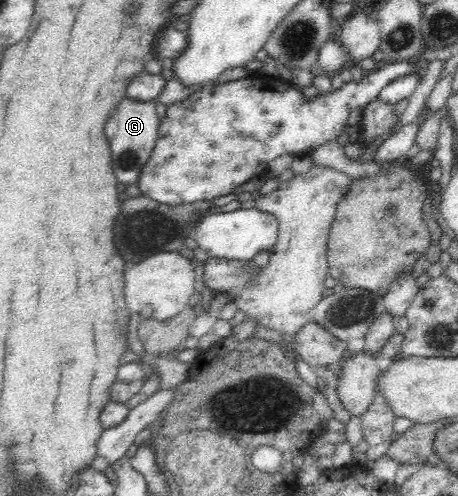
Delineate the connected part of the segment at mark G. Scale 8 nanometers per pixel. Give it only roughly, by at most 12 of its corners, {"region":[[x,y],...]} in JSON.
{"region":[[124,98],[104,132],[117,182],[137,183],[159,135],[155,102]]}

